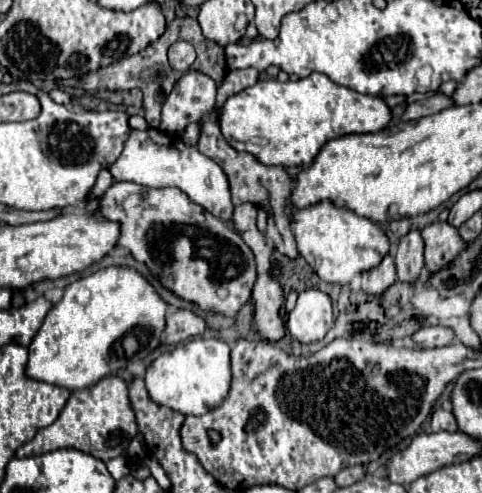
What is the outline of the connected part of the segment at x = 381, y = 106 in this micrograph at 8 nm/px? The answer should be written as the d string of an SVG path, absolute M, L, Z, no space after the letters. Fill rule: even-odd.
M312 73L286 83L262 79L230 97L222 107L220 129L234 149L252 153L264 165L308 167L326 141L350 133L380 131L390 119L392 111L382 97L362 95L334 83L324 73Z

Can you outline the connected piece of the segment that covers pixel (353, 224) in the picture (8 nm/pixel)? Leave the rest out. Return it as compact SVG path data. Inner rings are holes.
M322 201L308 209L294 213L292 233L296 235L298 253L328 283L346 285L356 273L370 271L380 265L382 257L390 253L390 241L386 233L366 217L358 217L354 211L336 207L330 201Z

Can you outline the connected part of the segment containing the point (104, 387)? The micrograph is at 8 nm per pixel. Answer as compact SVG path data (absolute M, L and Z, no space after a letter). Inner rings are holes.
M108 375L102 381L98 381L94 387L72 391L58 419L52 425L40 429L32 441L22 445L16 451L16 457L32 457L46 451L72 447L90 453L102 461L110 461L114 457L120 457L128 449L136 433L138 427L136 427L134 409L128 399L128 385L120 377Z

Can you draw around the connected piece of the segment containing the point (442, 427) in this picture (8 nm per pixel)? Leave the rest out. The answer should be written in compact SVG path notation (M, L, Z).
M436 409L432 413L430 427L432 427L432 431L456 431L458 429L456 417L452 415L452 411L446 411L446 409Z

